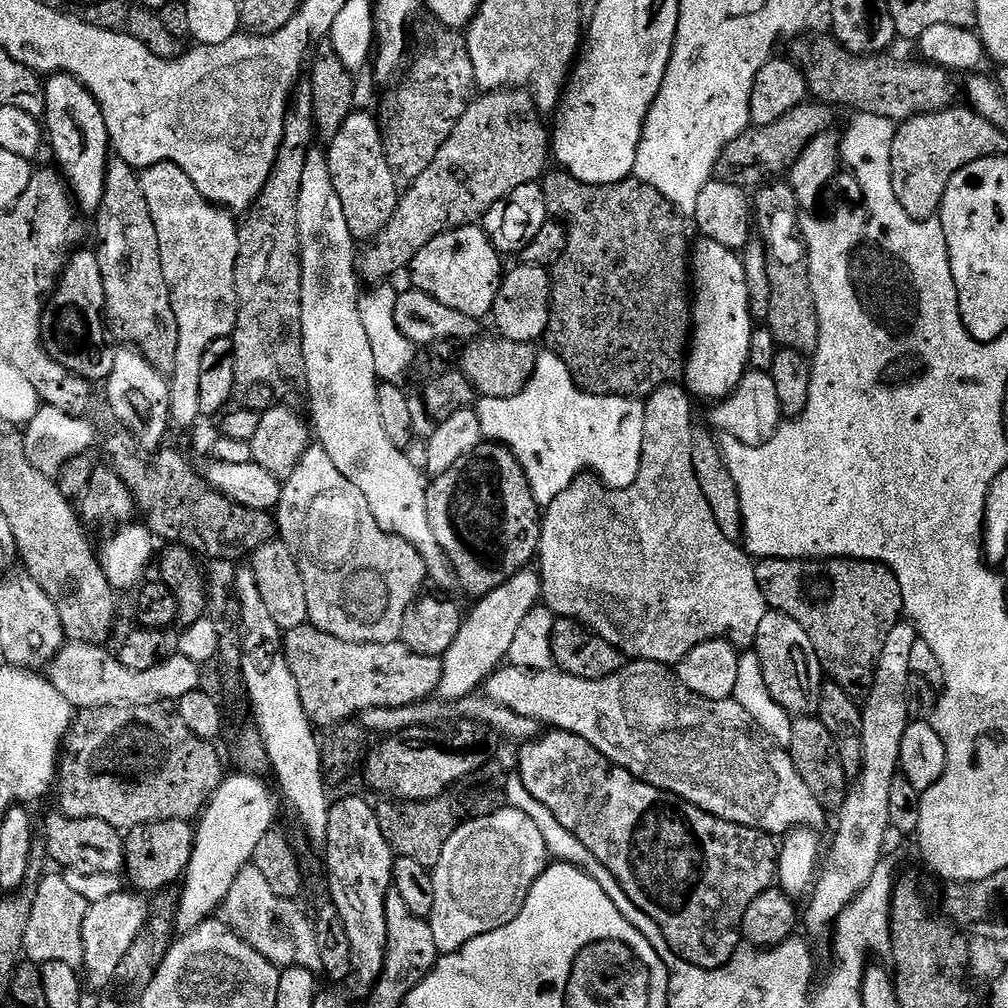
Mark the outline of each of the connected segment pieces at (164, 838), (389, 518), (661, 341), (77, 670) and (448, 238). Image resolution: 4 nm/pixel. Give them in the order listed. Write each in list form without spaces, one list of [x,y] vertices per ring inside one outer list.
[[[159,820],[131,829],[124,836],[124,872],[131,887],[140,894],[155,894],[179,885],[190,862],[193,835],[193,825],[186,820]]]
[[[312,146],[306,154],[305,165],[302,169],[302,186],[298,194],[298,238],[300,239],[300,269],[302,270],[302,282],[300,285],[302,286],[303,383],[305,385],[308,384],[308,404],[312,407],[310,424],[314,429],[315,439],[316,436],[320,439],[317,440],[319,447],[324,448],[326,454],[330,454],[330,462],[334,462],[334,466],[338,466],[338,471],[342,474],[342,478],[350,478],[350,482],[354,482],[354,486],[358,486],[358,490],[362,490],[362,498],[366,498],[366,506],[370,506],[370,514],[374,514],[378,526],[382,526],[382,530],[388,532],[391,536],[397,536],[406,542],[410,542],[410,546],[414,546],[414,550],[418,550],[418,554],[422,554],[422,562],[428,571],[427,579],[431,583],[433,580],[440,588],[455,589],[457,582],[454,570],[450,566],[442,546],[438,546],[438,538],[434,538],[434,530],[430,530],[430,517],[426,514],[428,484],[426,483],[425,473],[420,468],[419,470],[416,469],[415,462],[407,456],[409,453],[405,449],[394,446],[394,442],[390,442],[386,429],[382,426],[382,417],[378,414],[378,381],[374,370],[374,354],[370,351],[370,338],[366,338],[366,326],[362,326],[362,314],[360,313],[360,298],[362,295],[360,284],[362,285],[362,280],[358,275],[358,244],[357,241],[352,239],[350,226],[346,226],[346,214],[342,214],[342,201],[338,199],[338,190],[334,190],[334,182],[330,178],[328,158],[323,147]]]
[[[563,170],[549,171],[543,177],[542,187],[549,217],[555,218],[568,230],[566,250],[562,258],[550,269],[552,277],[552,316],[548,320],[546,344],[551,352],[570,370],[576,387],[595,396],[626,396],[647,398],[664,384],[679,381],[684,375],[686,357],[690,347],[692,331],[692,305],[690,303],[690,240],[684,233],[685,217],[677,212],[675,206],[666,202],[654,186],[646,186],[641,180],[629,178],[617,184],[587,184],[574,178]]]
[[[65,643],[60,653],[52,659],[47,669],[47,679],[51,680],[53,686],[66,698],[66,702],[72,704],[73,709],[81,708],[133,708],[139,704],[149,702],[178,702],[186,694],[197,691],[201,687],[200,672],[198,665],[190,658],[179,654],[172,654],[163,662],[150,666],[150,670],[130,670],[122,666],[119,655],[108,653],[107,647],[99,644],[74,644]]]
[[[468,224],[465,228],[452,228],[418,250],[410,265],[411,287],[430,294],[430,298],[442,302],[442,306],[450,306],[450,310],[458,310],[458,314],[483,321],[491,317],[494,298],[500,289],[500,260],[501,253],[497,252],[483,227]]]

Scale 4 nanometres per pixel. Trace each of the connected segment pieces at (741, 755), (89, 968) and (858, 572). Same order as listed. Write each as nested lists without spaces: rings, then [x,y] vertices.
[[[632,660],[625,663],[624,667],[619,672],[615,672],[610,678],[602,678],[601,680],[574,678],[559,670],[533,672],[526,668],[501,666],[488,677],[486,681],[487,688],[487,699],[492,700],[495,704],[501,704],[510,710],[514,710],[514,714],[522,714],[522,718],[534,718],[542,726],[551,726],[553,729],[561,732],[578,734],[582,738],[586,738],[586,742],[590,742],[590,746],[594,746],[594,750],[598,750],[607,760],[622,766],[630,774],[634,774],[637,780],[643,780],[646,784],[653,784],[654,787],[662,789],[663,792],[673,792],[676,796],[688,800],[694,806],[698,806],[726,822],[734,822],[738,826],[757,828],[767,832],[773,838],[783,837],[797,828],[820,830],[820,827],[824,824],[826,809],[818,802],[818,798],[814,798],[814,794],[810,794],[810,786],[806,786],[806,782],[802,782],[802,774],[798,774],[798,770],[792,761],[792,755],[788,753],[787,747],[775,744],[752,721],[750,714],[746,714],[746,710],[742,710],[742,706],[738,706],[736,700],[711,700],[686,690],[684,683],[676,677],[675,671],[669,665],[650,662],[649,660]]]
[[[128,890],[114,894],[114,898],[102,898],[102,902],[89,904],[88,913],[82,924],[82,946],[84,947],[82,972],[89,989],[103,990],[112,983],[114,970],[118,970],[118,962],[122,962],[126,950],[134,946],[134,940],[143,930],[149,915],[149,901],[143,895],[133,894]]]
[[[821,558],[815,562],[805,562],[761,559],[756,564],[756,577],[769,609],[790,614],[790,618],[794,618],[794,622],[806,630],[806,638],[810,638],[814,646],[815,663],[825,673],[828,671],[832,675],[829,676],[831,683],[842,686],[842,690],[857,698],[867,697],[874,682],[876,660],[882,654],[882,646],[886,646],[886,634],[901,623],[904,611],[902,590],[892,571],[876,560]]]

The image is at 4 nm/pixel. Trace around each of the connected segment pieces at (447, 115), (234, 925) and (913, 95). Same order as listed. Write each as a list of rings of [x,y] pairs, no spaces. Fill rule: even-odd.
[[[440,30],[432,40],[432,48],[417,58],[412,73],[406,76],[388,90],[393,92],[385,94],[384,105],[378,111],[384,153],[390,170],[400,182],[416,180],[418,174],[430,166],[434,154],[442,150],[446,138],[450,138],[458,118],[466,114],[477,91],[468,41],[456,30]]]
[[[249,866],[242,870],[242,874],[238,874],[237,880],[230,887],[222,905],[222,919],[251,948],[258,950],[262,958],[266,958],[277,968],[305,968],[319,973],[316,925],[298,905],[296,900],[278,898],[278,894],[274,894],[274,889],[266,882],[266,877]]]
[[[828,34],[821,40],[804,39],[791,41],[790,59],[802,70],[809,93],[819,103],[829,106],[841,104],[844,108],[853,108],[853,113],[874,114],[893,122],[903,122],[953,107],[956,88],[947,68],[927,62],[915,64],[912,60],[895,60],[892,54],[853,56]]]

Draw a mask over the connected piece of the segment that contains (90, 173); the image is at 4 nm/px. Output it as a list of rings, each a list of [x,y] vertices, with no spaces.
[[[58,72],[47,77],[44,84],[44,115],[42,117],[43,127],[47,135],[52,140],[52,152],[56,155],[55,163],[65,180],[68,187],[72,190],[72,195],[76,202],[76,207],[81,213],[94,214],[100,209],[102,194],[106,190],[106,170],[110,159],[110,145],[108,143],[108,131],[106,130],[106,118],[102,118],[100,103],[74,78],[65,72]]]

